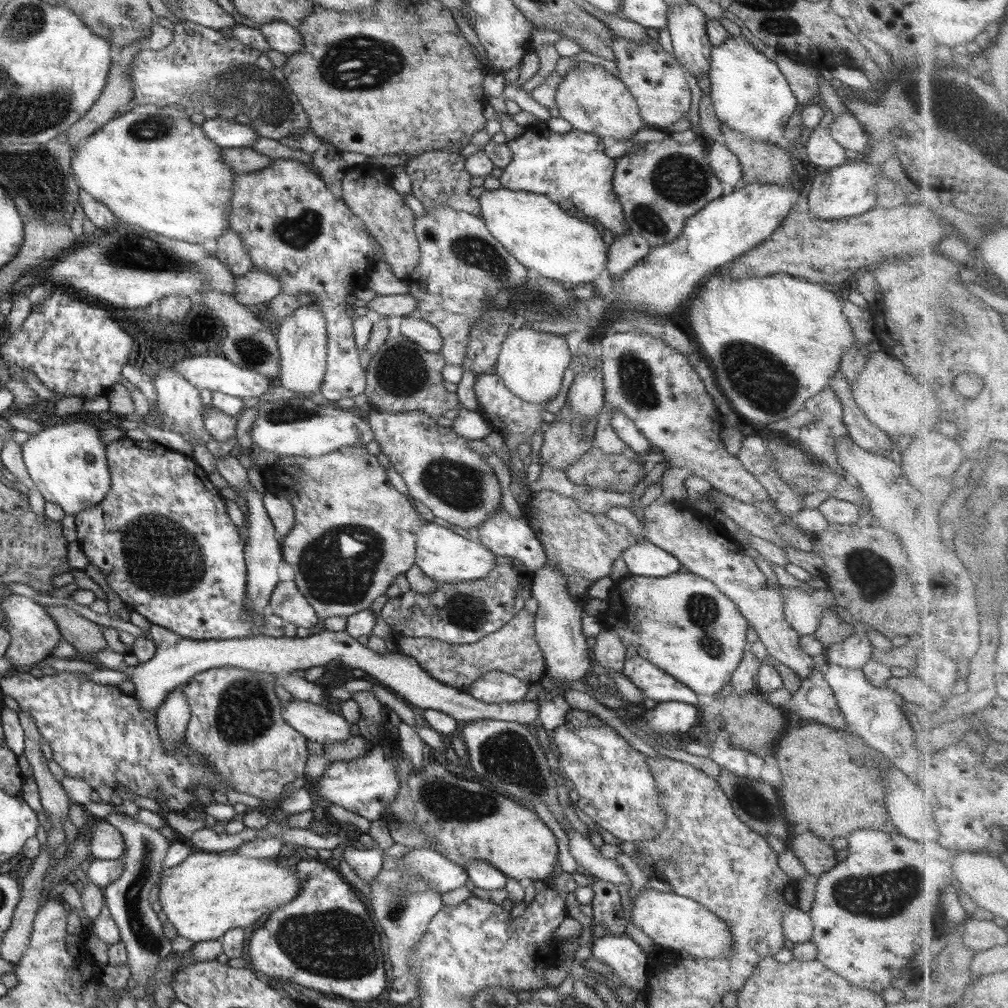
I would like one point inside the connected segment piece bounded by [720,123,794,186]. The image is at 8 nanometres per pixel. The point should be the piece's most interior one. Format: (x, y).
(762, 163)

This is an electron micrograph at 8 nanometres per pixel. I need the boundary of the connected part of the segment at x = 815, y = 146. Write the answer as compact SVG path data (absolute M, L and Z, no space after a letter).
M824 118L804 138L806 154L810 162L826 169L843 166L849 161L846 158L846 149L828 134L827 128L831 122L830 118Z

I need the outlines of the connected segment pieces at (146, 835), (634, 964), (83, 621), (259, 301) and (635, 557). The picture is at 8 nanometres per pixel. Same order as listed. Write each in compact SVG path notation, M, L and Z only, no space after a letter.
M115 811L108 815L106 820L122 833L125 842L125 851L119 858L123 864L123 873L118 880L103 888L106 908L109 908L114 923L118 927L121 941L127 950L127 965L129 973L138 986L149 988L155 980L157 964L167 958L172 951L171 939L163 935L163 922L159 920L158 913L152 909L148 899L150 890L156 886L161 877L163 860L168 852L170 842L158 829L154 829L139 819Z
M620 934L618 936L606 936L598 937L594 939L591 946L591 958L597 958L612 968L615 979L621 984L629 986L634 992L640 994L641 990L644 990L649 972L650 959L648 954L644 953L640 946L630 939L626 934Z
M61 603L45 608L60 627L64 640L76 648L77 657L91 661L100 650L104 652L110 648L106 645L99 624Z
M253 269L235 278L234 297L240 305L250 310L263 307L281 293L278 278L266 270Z
M640 539L634 546L623 550L621 558L628 566L628 575L662 578L683 569L675 556L648 539Z

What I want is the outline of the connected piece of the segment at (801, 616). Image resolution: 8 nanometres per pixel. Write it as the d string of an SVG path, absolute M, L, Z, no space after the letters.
M781 586L781 593L784 618L800 636L815 633L823 612L828 608L836 609L833 594L829 589L807 591Z

